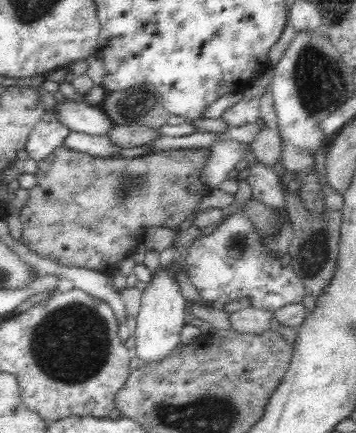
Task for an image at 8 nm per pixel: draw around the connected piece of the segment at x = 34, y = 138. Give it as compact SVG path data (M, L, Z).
M47 110L27 140L25 150L29 154L29 159L37 162L50 156L51 152L62 146L70 132L55 114Z

